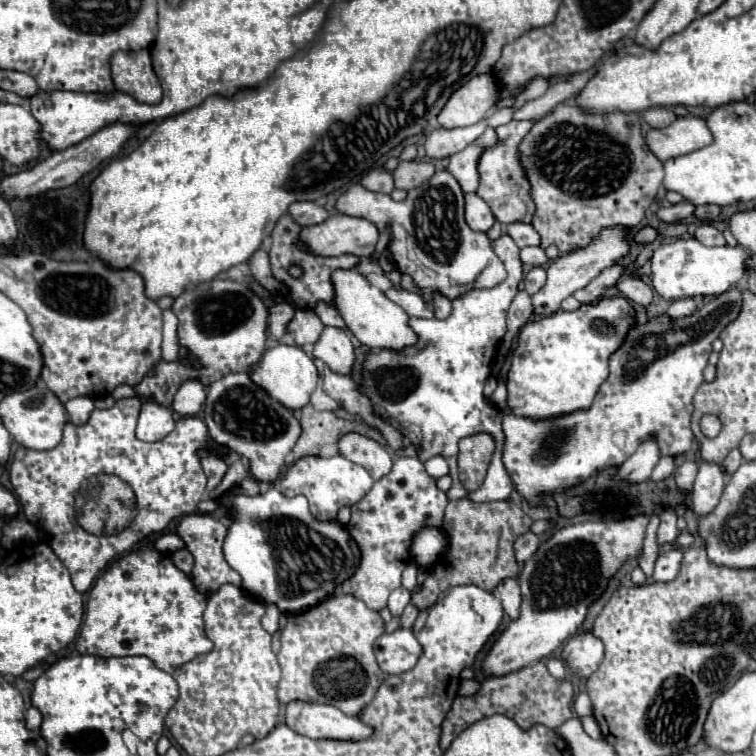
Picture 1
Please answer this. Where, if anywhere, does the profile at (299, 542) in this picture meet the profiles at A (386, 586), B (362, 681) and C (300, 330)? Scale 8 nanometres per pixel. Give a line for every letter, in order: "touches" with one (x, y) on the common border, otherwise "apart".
A: touches (352, 573)
B: touches (313, 604)
C: apart

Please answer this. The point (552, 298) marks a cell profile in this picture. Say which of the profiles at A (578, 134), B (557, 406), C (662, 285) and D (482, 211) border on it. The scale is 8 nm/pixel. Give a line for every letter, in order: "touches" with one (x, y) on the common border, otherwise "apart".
A: touches (597, 236)
B: touches (549, 314)
C: apart
D: apart

